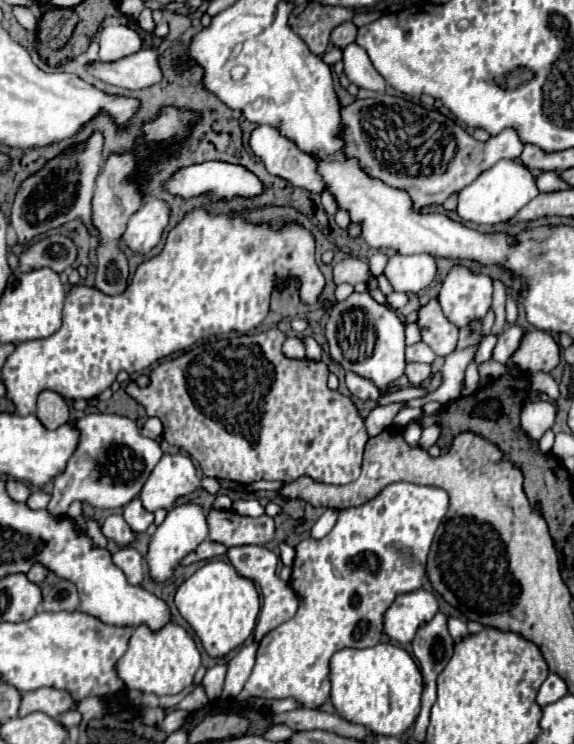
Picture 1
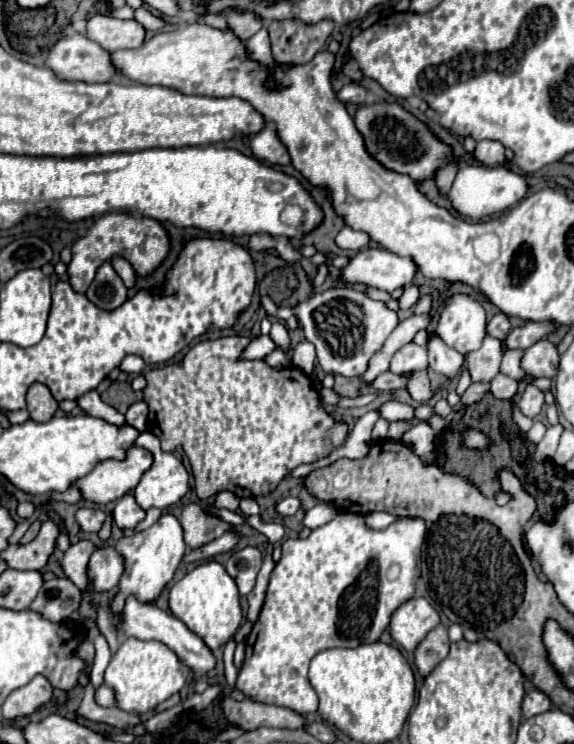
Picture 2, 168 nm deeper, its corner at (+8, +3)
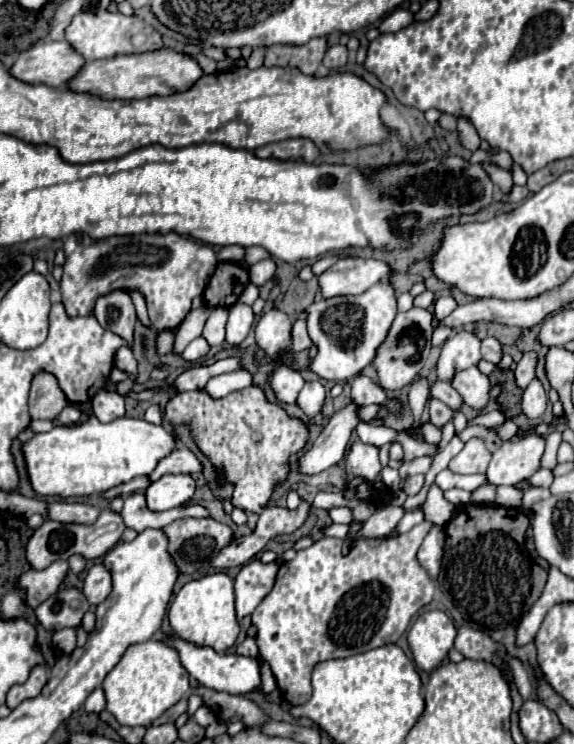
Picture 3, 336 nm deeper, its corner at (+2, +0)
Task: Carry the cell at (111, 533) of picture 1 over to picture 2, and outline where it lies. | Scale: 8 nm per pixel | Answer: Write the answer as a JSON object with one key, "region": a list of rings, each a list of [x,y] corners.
{"region":[[[81,508],[77,514],[75,514],[79,526],[85,530],[85,532],[99,532],[107,514],[99,508]]]}

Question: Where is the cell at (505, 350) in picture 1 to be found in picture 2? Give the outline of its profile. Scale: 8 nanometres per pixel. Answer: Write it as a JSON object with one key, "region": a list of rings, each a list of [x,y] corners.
{"region":[[[525,322],[523,326],[517,326],[509,332],[509,336],[505,338],[505,348],[507,350],[527,350],[537,340],[545,338],[553,328],[555,324],[551,322]]]}

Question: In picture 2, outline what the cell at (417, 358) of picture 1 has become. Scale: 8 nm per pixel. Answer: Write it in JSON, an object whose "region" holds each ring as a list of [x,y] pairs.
{"region":[[[405,344],[391,358],[391,372],[395,374],[411,374],[415,370],[427,368],[427,350],[417,344]]]}

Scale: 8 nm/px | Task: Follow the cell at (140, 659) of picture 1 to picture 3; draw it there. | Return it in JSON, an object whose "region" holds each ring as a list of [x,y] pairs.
{"region":[[[149,639],[145,643],[131,645],[123,653],[121,661],[107,673],[101,687],[105,691],[107,711],[113,713],[121,725],[129,727],[149,727],[169,707],[173,707],[181,697],[191,691],[189,673],[181,665],[179,653],[159,639]]]}

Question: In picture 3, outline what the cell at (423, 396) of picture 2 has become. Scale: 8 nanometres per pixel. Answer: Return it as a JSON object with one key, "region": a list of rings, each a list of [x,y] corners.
{"region":[[[431,399],[429,413],[431,413],[431,423],[439,429],[443,429],[453,419],[453,411],[449,411],[449,407],[445,407],[445,403],[441,403],[439,399]]]}

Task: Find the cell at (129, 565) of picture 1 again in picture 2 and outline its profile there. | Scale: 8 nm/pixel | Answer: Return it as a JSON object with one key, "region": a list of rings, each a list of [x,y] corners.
{"region":[[[105,546],[93,552],[87,566],[87,576],[93,580],[97,592],[115,592],[123,570],[123,556],[117,552],[115,546]]]}

